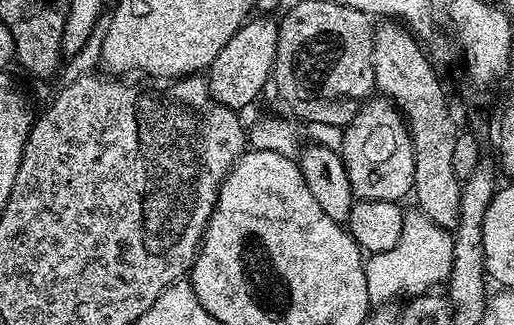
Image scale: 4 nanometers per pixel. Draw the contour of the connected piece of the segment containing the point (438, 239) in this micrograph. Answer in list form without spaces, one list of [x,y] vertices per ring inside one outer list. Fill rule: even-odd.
[[[418,220],[418,223],[410,221],[402,228],[400,240],[396,248],[388,249],[386,252],[373,254],[365,261],[365,283],[368,289],[369,302],[373,307],[384,304],[396,297],[398,294],[414,287],[424,288],[434,284],[445,283],[451,274],[453,237],[442,232],[438,226],[432,226],[425,220]]]

